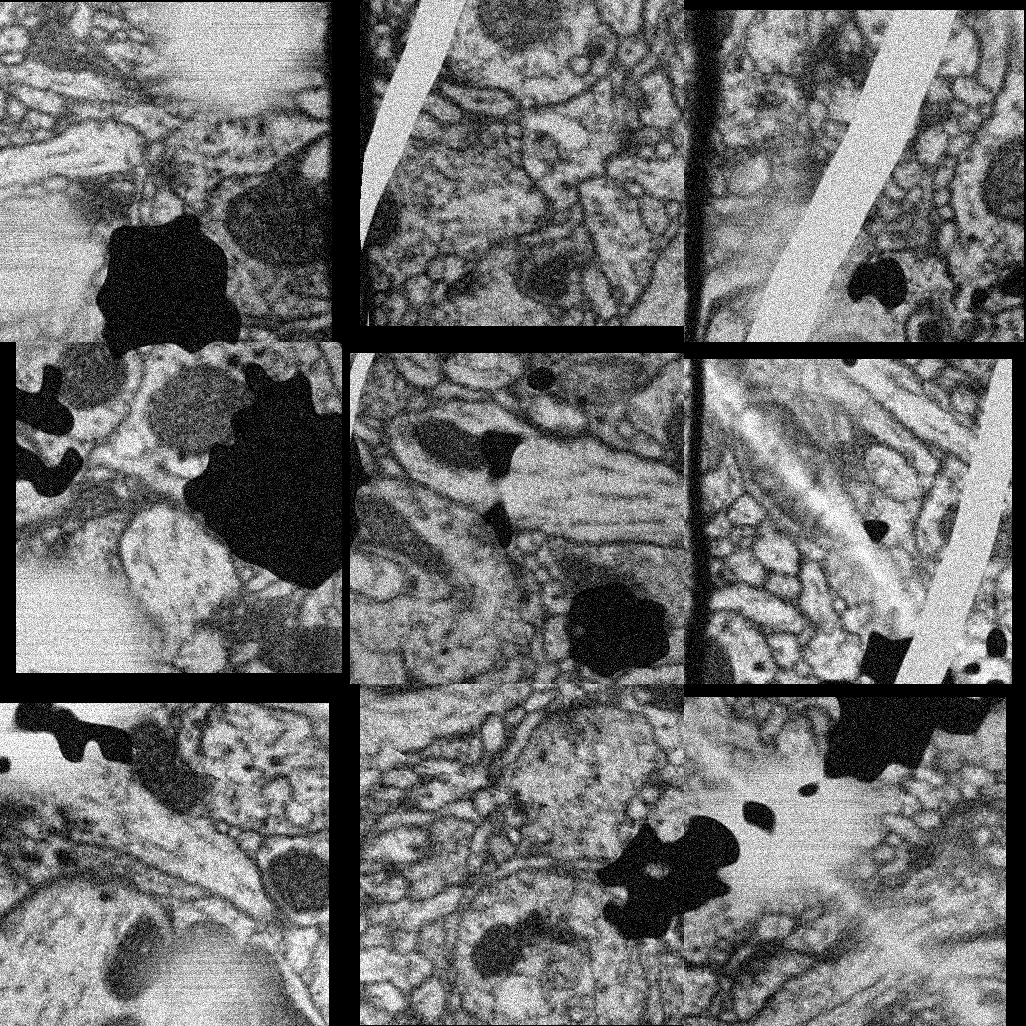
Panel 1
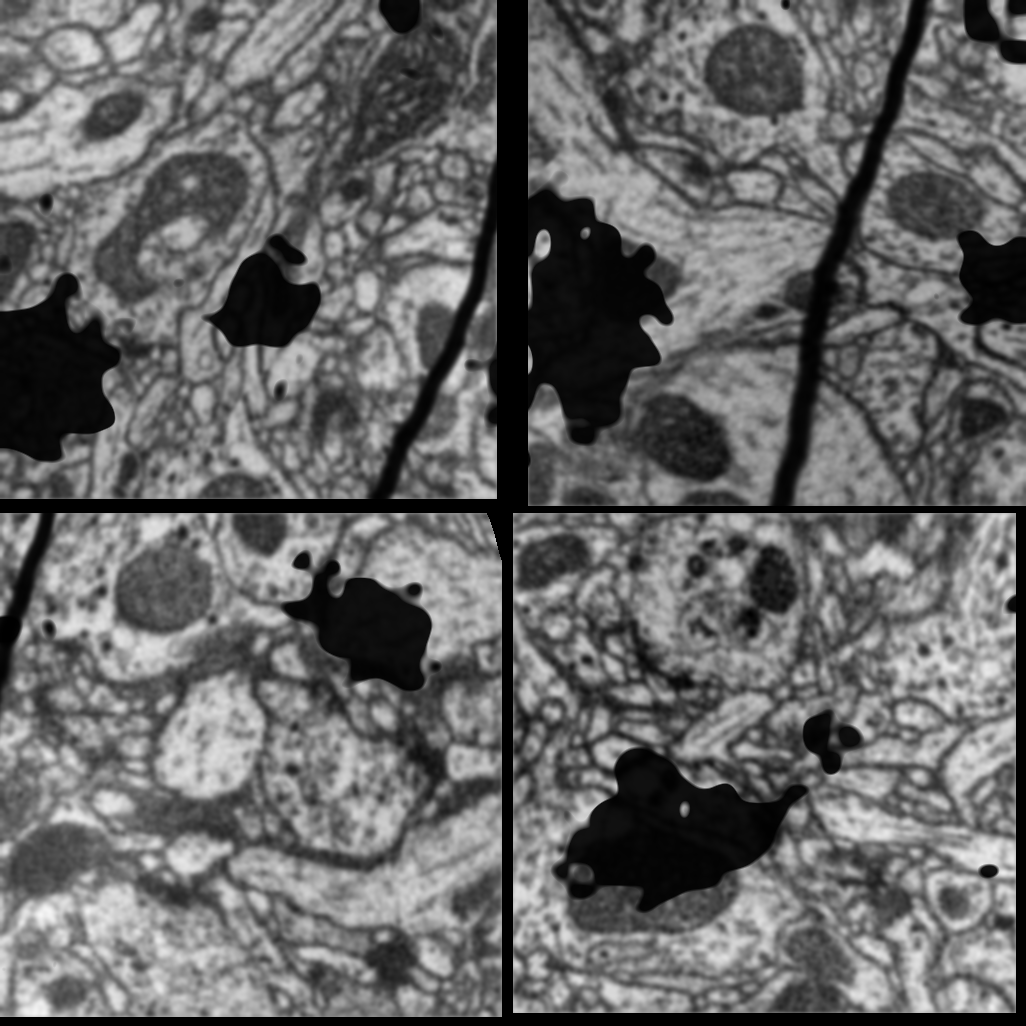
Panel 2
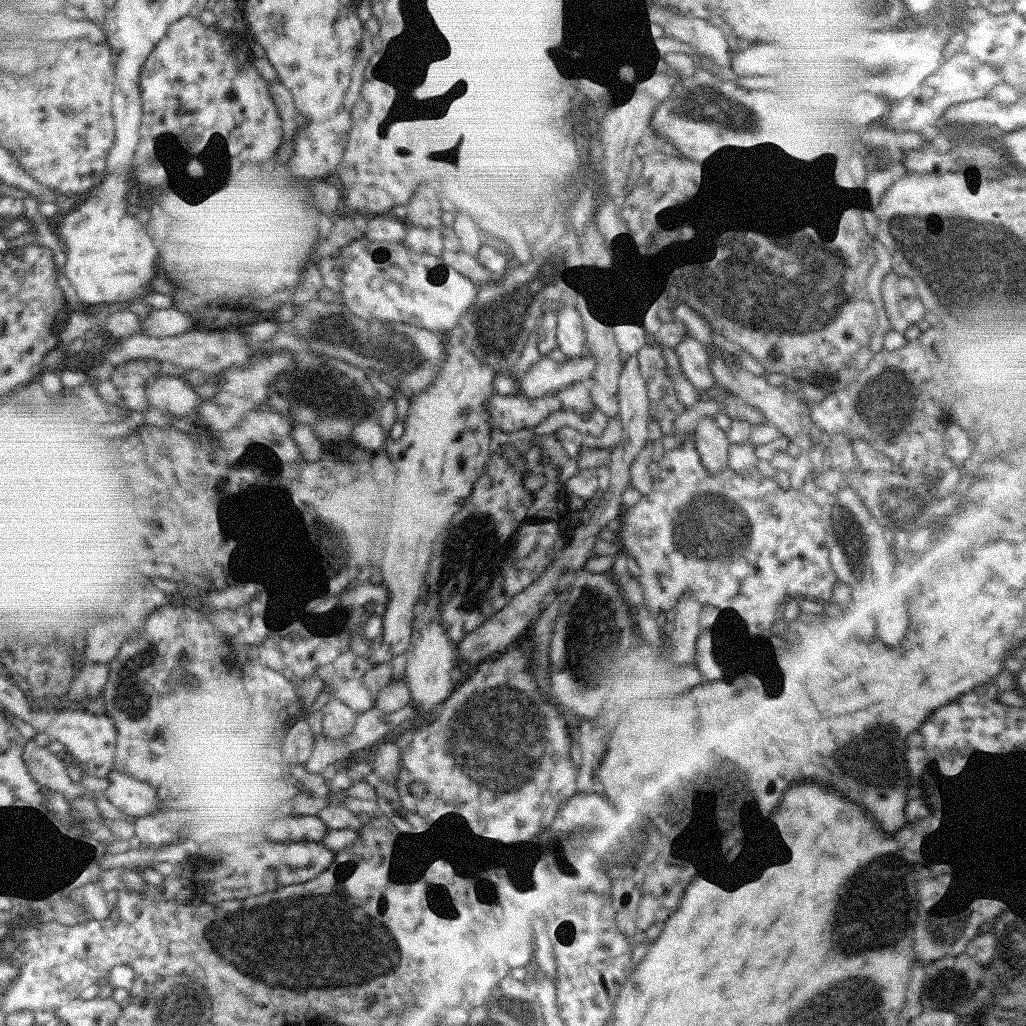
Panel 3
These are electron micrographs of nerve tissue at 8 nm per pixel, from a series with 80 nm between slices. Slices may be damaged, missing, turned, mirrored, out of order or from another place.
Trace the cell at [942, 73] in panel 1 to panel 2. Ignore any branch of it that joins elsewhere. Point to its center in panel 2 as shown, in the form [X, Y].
[290, 367]

